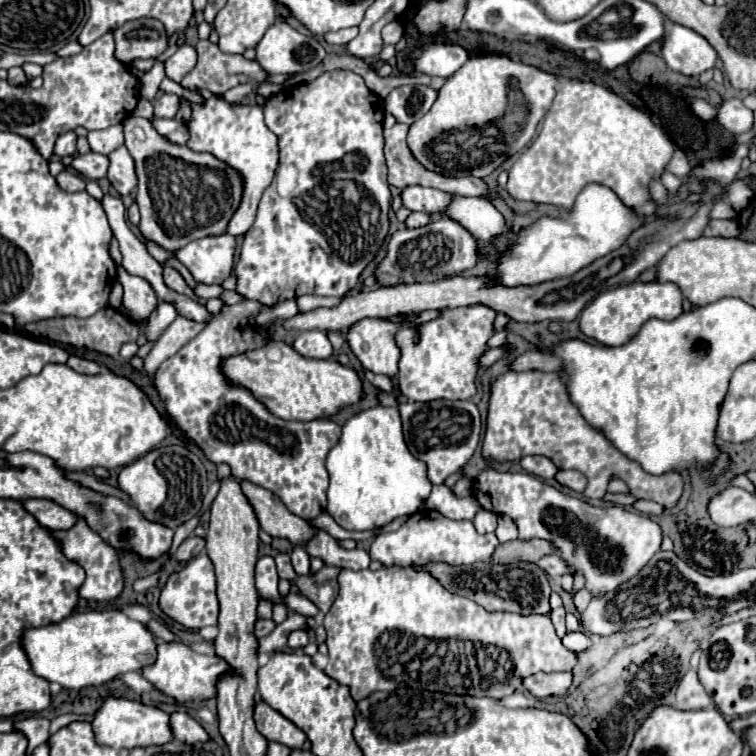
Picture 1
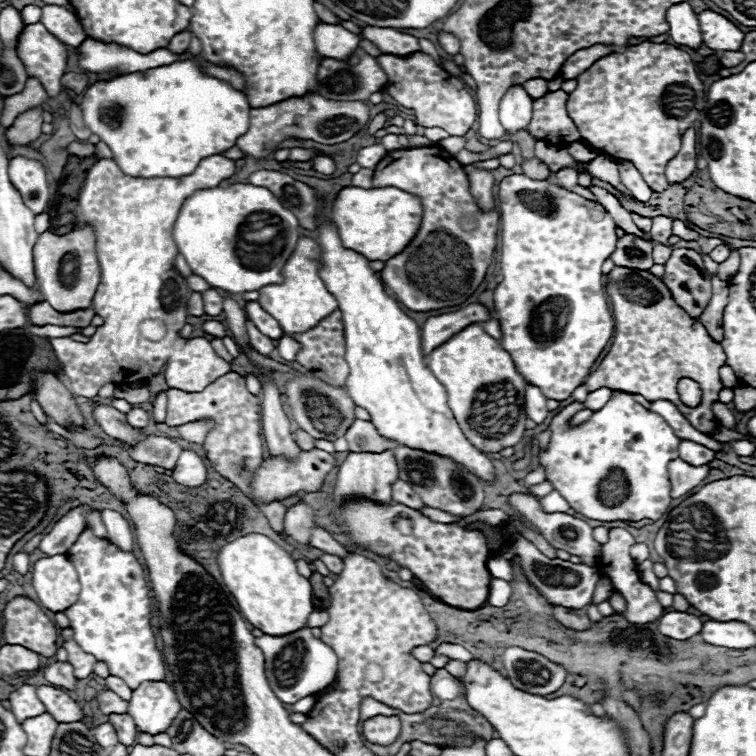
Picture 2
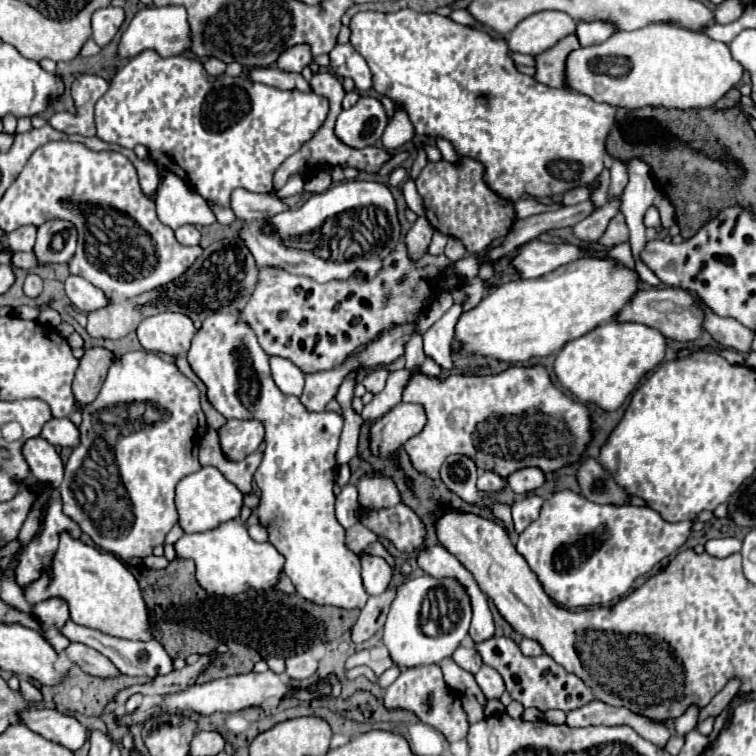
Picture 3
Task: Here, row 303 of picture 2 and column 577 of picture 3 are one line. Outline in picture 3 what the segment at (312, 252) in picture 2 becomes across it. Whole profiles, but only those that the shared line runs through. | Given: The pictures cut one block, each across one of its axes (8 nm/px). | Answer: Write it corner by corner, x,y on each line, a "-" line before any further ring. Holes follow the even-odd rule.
578,258
566,266
556,268
554,272
548,272
540,278
532,280
516,280
506,282
500,288
496,288
492,294
480,300
478,306
474,306
468,312
462,312
456,324
454,340
462,346
466,352
474,352
478,356
498,358
504,362
524,362
528,358
542,358
548,354
556,354
564,342
578,338
580,334
588,334
588,330
594,330
596,326
604,322
612,322
616,314
628,304
634,294
640,290
640,276
636,270
624,266
616,258

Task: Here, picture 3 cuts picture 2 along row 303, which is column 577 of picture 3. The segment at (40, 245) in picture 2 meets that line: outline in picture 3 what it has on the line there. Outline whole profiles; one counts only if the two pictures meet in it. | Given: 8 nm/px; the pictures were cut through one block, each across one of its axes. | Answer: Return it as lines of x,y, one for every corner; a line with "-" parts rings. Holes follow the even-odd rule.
652,24
632,32
616,32
604,44
580,46
572,50
566,58
564,86
580,94
590,96
594,102
606,102
616,108
644,108
644,106
664,106
664,108
708,108
714,106
730,88
738,86
744,68
730,56
724,42
716,42
706,34
690,32
670,24

